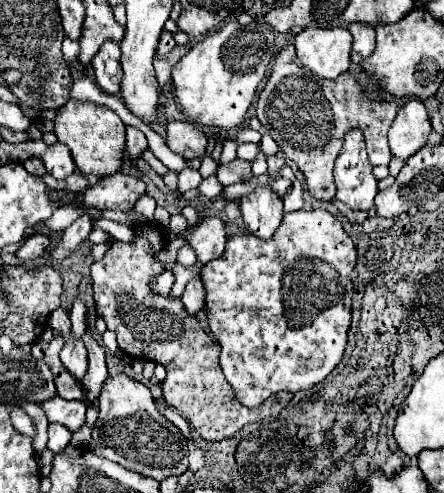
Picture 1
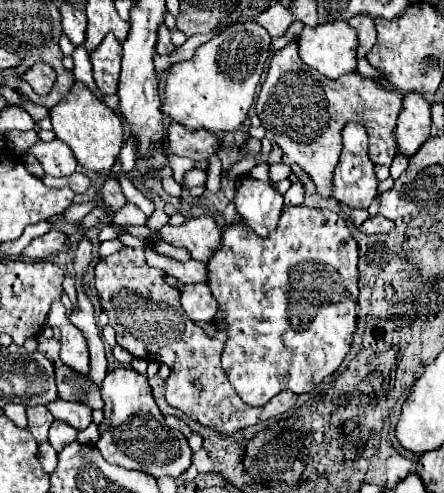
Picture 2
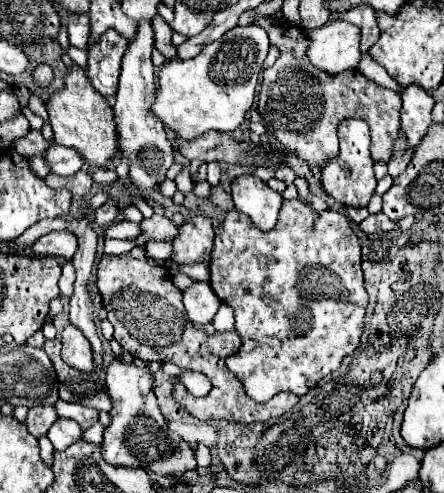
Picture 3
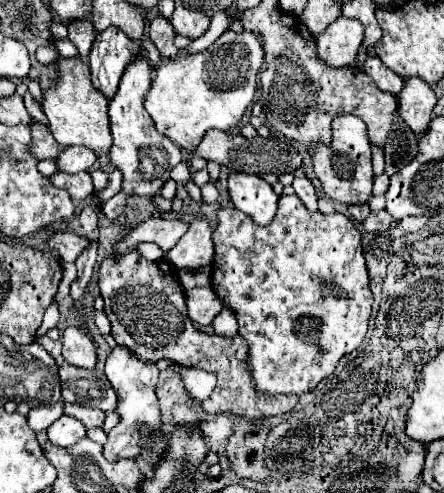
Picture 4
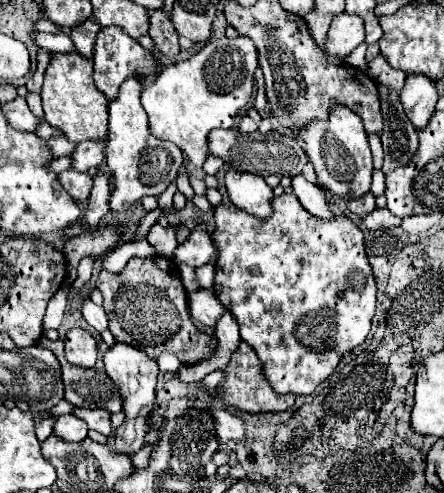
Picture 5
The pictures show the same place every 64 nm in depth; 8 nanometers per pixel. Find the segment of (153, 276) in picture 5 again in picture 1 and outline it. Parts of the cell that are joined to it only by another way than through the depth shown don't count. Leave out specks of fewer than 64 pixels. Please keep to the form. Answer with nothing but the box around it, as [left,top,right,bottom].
[90,224,292,440]

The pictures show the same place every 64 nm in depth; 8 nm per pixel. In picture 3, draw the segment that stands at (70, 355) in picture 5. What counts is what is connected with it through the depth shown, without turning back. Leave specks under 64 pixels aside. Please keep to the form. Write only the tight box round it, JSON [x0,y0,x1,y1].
[62,324,94,372]

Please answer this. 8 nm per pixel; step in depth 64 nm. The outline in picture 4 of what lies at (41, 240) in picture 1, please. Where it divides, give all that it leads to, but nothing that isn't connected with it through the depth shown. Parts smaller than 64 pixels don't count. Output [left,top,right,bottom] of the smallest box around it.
[46,232,88,262]

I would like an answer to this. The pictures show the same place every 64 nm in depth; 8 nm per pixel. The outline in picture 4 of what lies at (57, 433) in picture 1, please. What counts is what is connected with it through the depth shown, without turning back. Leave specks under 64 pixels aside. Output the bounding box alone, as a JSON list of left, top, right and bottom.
[48,416,86,448]

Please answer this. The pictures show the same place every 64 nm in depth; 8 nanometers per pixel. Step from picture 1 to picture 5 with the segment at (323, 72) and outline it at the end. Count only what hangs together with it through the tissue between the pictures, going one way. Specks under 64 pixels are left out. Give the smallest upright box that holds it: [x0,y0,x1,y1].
[324,12,364,62]

